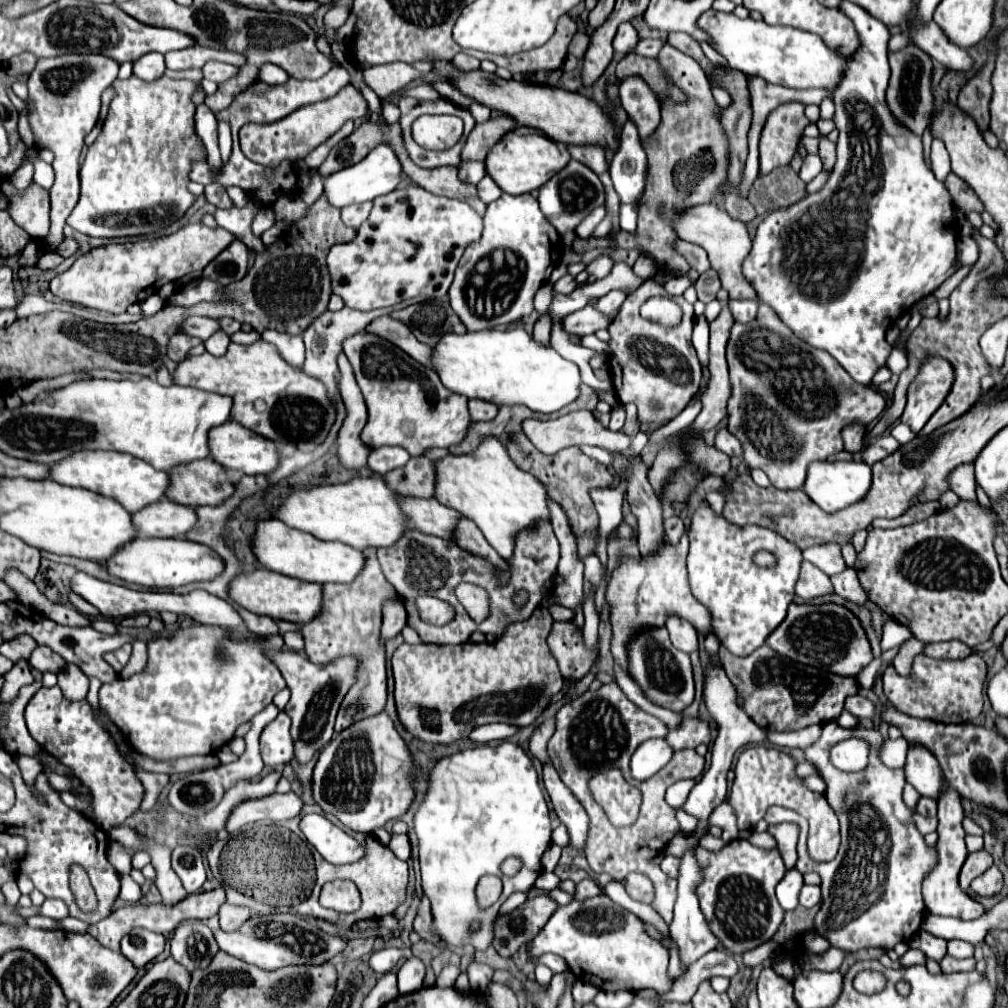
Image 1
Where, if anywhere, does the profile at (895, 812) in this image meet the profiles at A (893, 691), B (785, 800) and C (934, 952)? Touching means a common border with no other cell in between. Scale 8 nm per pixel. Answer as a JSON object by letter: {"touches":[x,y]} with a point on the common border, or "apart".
{"A":"apart","B":{"touches":[807,827]},"C":{"touches":[914,936]}}

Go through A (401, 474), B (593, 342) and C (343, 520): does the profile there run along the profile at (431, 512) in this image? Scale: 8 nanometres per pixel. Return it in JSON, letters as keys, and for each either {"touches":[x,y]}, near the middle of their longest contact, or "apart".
{"A":{"touches":[418,497]},"B":"apart","C":{"touches":[404,514]}}

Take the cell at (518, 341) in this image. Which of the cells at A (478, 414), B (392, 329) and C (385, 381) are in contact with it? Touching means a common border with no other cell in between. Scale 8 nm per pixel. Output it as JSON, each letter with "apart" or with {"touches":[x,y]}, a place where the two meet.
{"A":{"touches":[483,399]},"B":{"touches":[430,356]},"C":{"touches":[444,384]}}

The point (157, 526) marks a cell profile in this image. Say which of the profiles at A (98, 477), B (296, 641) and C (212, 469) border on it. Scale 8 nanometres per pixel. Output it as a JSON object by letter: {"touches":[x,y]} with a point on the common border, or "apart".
{"A":{"touches":[147,505]},"B":"apart","C":{"touches":[178,503]}}

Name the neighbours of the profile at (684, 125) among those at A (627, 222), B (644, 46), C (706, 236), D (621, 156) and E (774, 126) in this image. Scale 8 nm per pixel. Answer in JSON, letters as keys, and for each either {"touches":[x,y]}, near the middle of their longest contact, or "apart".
{"A":{"touches":[635,223]},"B":{"touches":[660,50]},"C":{"touches":[683,210]},"D":{"touches":[645,171]},"E":"apart"}

